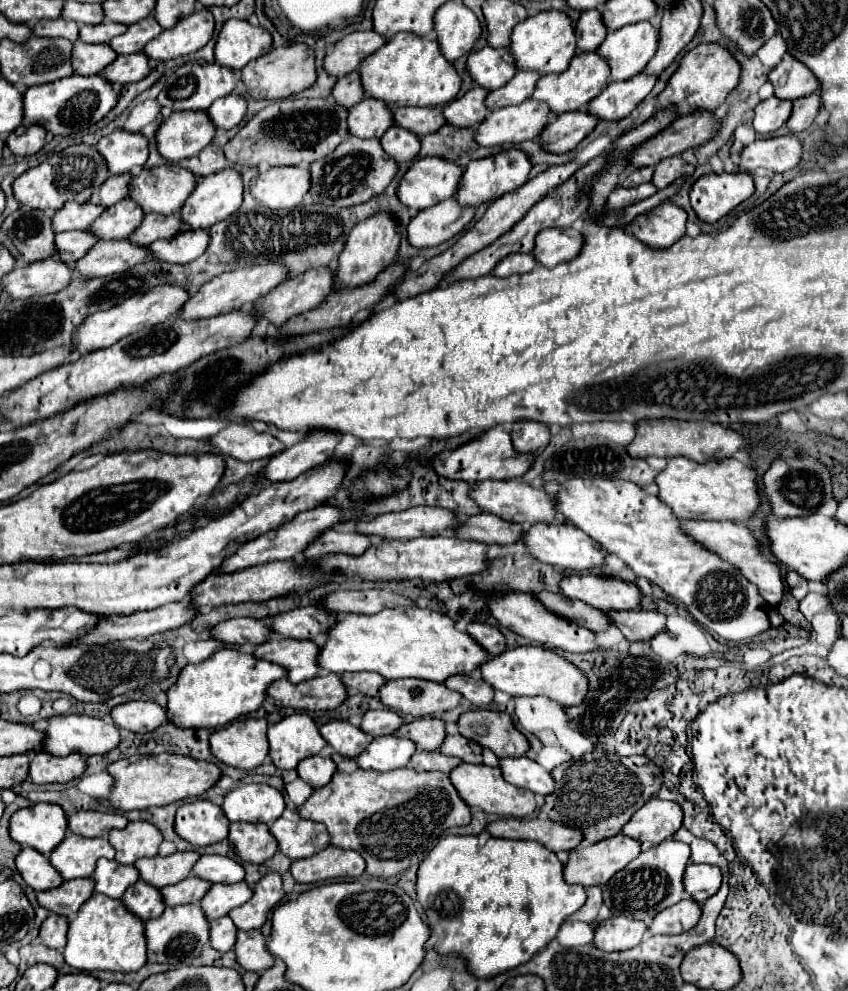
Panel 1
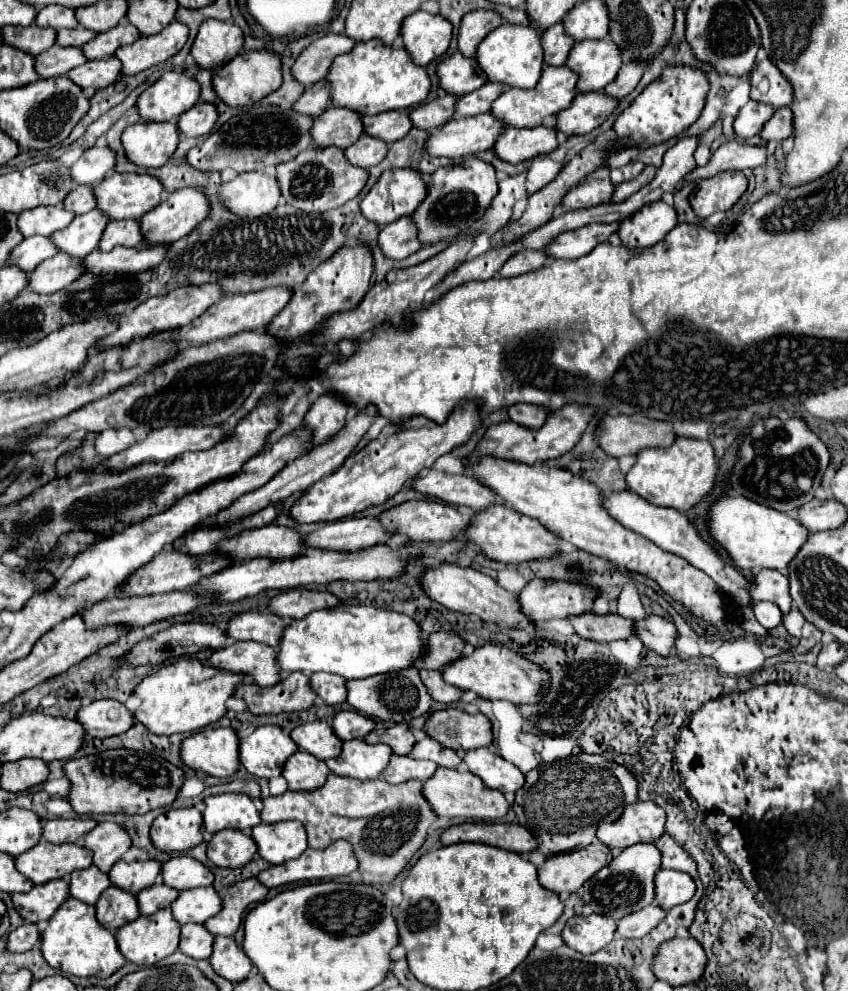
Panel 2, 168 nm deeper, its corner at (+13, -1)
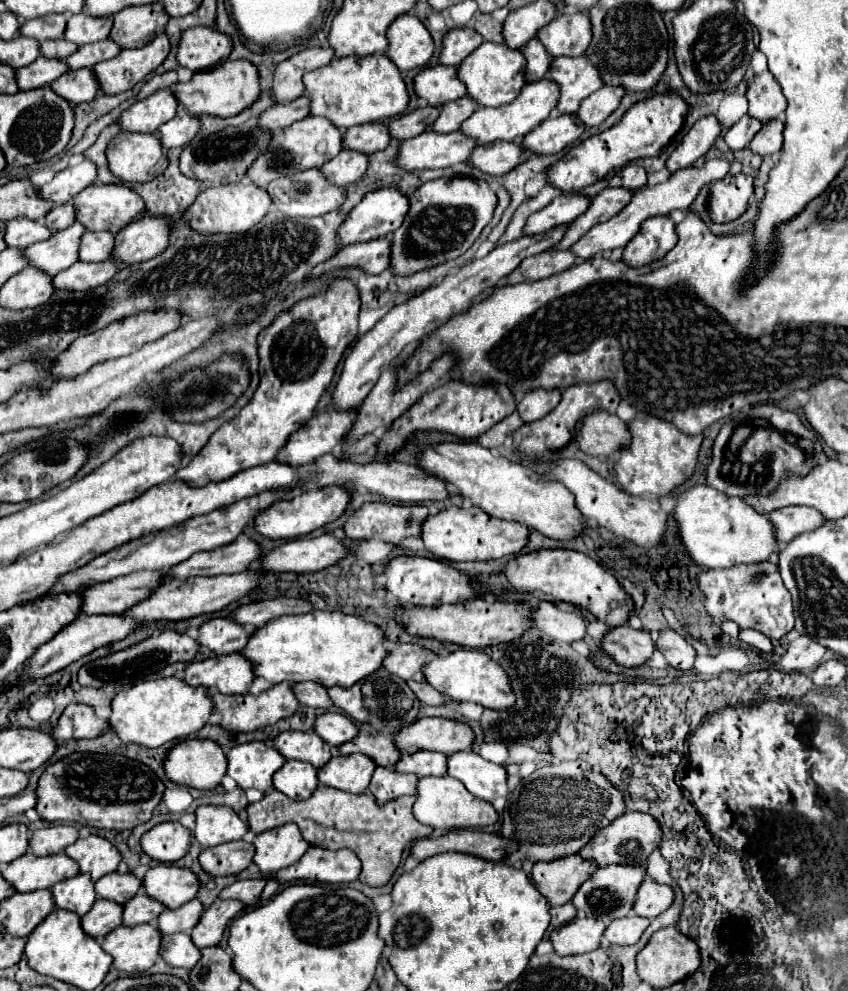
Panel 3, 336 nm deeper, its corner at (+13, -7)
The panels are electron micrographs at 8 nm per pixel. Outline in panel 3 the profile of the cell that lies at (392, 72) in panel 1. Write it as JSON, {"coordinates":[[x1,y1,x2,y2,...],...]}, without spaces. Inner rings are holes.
{"coordinates":[[388,56,334,58,330,64,308,72,304,86,310,100,310,114,328,118,340,130,400,116,408,106,404,78]]}

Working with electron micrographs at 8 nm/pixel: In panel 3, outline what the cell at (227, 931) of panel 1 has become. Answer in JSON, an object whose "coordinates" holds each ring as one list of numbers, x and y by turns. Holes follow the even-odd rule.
{"coordinates":[[184,932,164,936,160,944,160,956,166,964,190,970,200,960,200,950,192,944,192,938]]}

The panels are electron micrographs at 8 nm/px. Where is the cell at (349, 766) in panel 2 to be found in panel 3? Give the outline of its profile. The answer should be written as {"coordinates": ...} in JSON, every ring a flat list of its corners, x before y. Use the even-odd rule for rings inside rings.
{"coordinates":[[350,754,334,756,326,766,318,770,318,780,324,786,344,790,350,794,362,794,376,770,376,764,368,756]]}

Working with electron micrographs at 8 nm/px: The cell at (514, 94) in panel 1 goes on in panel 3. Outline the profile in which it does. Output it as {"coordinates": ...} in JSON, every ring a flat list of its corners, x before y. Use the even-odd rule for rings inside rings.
{"coordinates":[[462,96,460,100,448,102,444,106,440,106,440,114,438,120,434,120,432,130,440,132,440,134,448,134,448,132,456,132,460,128,460,124,476,110,476,102,472,102,472,98]]}

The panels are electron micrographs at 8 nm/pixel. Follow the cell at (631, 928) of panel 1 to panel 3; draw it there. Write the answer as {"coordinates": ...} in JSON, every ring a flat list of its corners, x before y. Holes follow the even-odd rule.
{"coordinates":[[576,918,564,924,564,928,556,928,550,934,550,942,554,952,560,956,574,956,592,952,600,946,600,936,606,926,596,918]]}

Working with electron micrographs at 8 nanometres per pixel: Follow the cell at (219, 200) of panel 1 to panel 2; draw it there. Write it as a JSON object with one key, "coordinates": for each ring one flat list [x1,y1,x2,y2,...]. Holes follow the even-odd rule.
{"coordinates":[[200,188,176,190,176,192,168,194,158,208,154,208,154,210,150,210,148,214,142,216,144,240,150,242,150,244,168,246,168,244,184,238,184,236,190,234,200,222,204,222,204,218,208,216,208,210,210,210,210,198,204,194,204,190,200,190]]}

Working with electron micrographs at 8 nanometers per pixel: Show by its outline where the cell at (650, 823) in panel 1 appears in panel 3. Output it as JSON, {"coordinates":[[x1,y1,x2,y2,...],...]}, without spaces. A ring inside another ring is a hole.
{"coordinates":[[624,812,616,820,612,820,606,828,596,832,592,840,578,852,584,860,594,860,600,866,608,864,632,864,632,866,644,866,648,856,660,846,662,830,658,822,644,812]]}

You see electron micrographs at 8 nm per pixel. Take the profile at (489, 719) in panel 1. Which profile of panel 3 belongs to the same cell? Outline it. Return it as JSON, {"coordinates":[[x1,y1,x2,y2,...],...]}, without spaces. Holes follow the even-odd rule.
{"coordinates":[[422,718,406,728,402,728,394,744,400,748,402,754,412,754,420,750,442,752,446,756,468,750,472,746,474,734,468,724,444,718]]}

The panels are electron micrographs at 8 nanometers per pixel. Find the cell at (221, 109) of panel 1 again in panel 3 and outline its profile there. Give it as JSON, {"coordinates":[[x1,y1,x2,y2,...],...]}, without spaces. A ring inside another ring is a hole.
{"coordinates":[[180,108,172,120,164,122,158,128,158,138,162,148,170,150,170,148,186,146,196,136,198,130,200,130,200,120,194,116,188,116,188,112]]}

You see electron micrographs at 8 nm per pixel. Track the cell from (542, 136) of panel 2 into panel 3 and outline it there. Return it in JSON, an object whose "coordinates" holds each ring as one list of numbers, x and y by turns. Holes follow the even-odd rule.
{"coordinates":[[492,142,484,146,476,146,472,150,472,156,468,158,468,164,490,174,490,176,502,176,510,172,514,166,522,162,524,148,514,142]]}

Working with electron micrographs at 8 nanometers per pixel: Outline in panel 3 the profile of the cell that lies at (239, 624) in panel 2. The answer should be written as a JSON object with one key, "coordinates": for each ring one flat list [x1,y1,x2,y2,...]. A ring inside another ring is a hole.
{"coordinates":[[214,618,204,622,198,632,200,646,212,650,214,654,232,654,246,646,252,630,246,630,228,618]]}

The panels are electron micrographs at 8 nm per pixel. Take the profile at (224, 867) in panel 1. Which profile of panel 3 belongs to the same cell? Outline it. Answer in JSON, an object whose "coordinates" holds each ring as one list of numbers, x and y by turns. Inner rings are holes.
{"coordinates":[[158,864,156,868,150,868,142,880,142,886,150,898,162,902,166,908,178,908,186,904,188,900,196,898,200,888,190,870,170,864]]}

